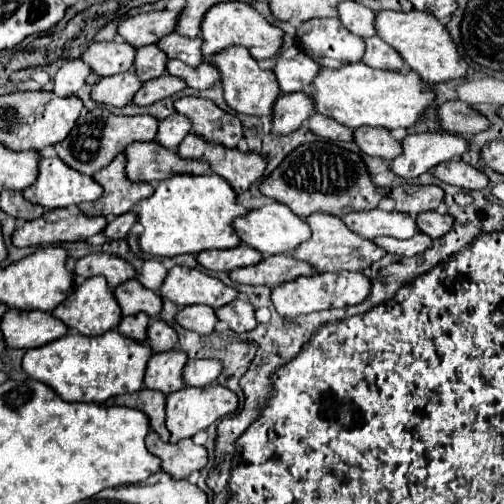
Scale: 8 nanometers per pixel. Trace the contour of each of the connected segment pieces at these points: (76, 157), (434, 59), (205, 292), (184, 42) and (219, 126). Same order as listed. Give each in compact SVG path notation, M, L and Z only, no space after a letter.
M96 106L94 110L86 112L86 116L78 118L76 126L68 134L68 138L60 144L56 144L58 158L68 164L72 170L78 170L86 176L94 176L102 166L108 166L116 154L124 150L124 146L132 142L152 142L156 136L158 120L154 116L142 114L142 116L116 116L106 106Z
M418 10L412 12L378 12L374 18L376 36L382 38L388 46L392 46L402 60L428 84L438 84L446 80L464 78L468 64L462 60L462 56L456 50L456 44L452 42L446 28L432 18L432 14L420 14Z
M174 266L168 270L168 276L162 282L158 294L180 308L192 304L220 308L238 296L234 288L224 286L218 278L212 278L198 268L186 266Z
M176 32L164 36L156 44L168 58L178 58L188 66L198 66L202 62L200 54L200 38L184 38Z
M180 98L174 102L174 110L190 120L192 134L204 138L210 144L236 148L244 136L240 120L234 114L220 110L206 98Z

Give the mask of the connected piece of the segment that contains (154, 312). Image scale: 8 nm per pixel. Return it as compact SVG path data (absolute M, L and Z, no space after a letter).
M128 280L114 290L114 298L122 310L122 316L132 316L138 312L146 312L150 318L158 316L162 310L162 298L144 288L136 280Z

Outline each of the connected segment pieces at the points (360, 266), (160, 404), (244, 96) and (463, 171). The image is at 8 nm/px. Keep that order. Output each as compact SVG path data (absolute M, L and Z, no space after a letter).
M312 214L308 220L308 226L312 230L312 238L300 244L294 252L292 258L302 260L310 264L318 274L324 272L340 272L340 270L350 270L350 272L364 272L368 266L384 258L384 250L378 246L372 246L372 240L360 238L358 234L352 234L338 216L332 214Z
M142 388L138 394L116 396L112 404L128 406L128 408L136 408L136 410L144 412L148 416L150 430L154 430L164 442L168 442L170 434L168 434L168 428L164 424L164 408L166 408L166 396L164 394L160 394L156 390Z
M230 46L212 54L208 62L218 68L220 82L224 88L224 102L234 112L250 116L272 116L272 104L280 92L276 86L276 76L270 70L262 70L258 62L248 54L248 50L244 50L242 46Z
M448 160L438 164L436 168L432 168L432 174L450 184L450 186L458 186L464 190L482 190L488 184L488 176L476 168L472 168L470 164L462 162L462 160Z

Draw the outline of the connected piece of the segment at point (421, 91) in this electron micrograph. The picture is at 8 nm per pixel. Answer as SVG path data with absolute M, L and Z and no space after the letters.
M348 64L338 70L322 68L318 70L316 78L312 80L314 92L314 110L336 120L348 128L372 126L372 128L410 128L422 116L422 112L434 102L434 92L428 84L420 82L416 74L408 72L406 76L400 72L388 70L372 70L370 66Z

